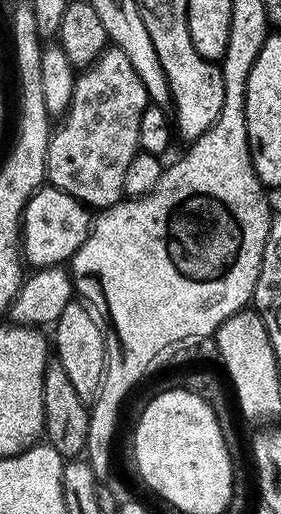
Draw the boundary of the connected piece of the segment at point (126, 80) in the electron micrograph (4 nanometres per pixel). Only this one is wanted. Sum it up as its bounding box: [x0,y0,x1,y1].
[49,46,149,206]

